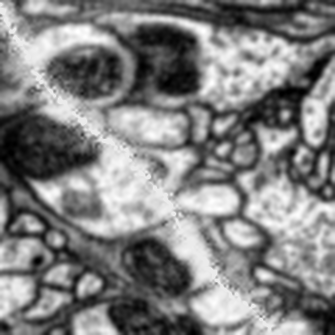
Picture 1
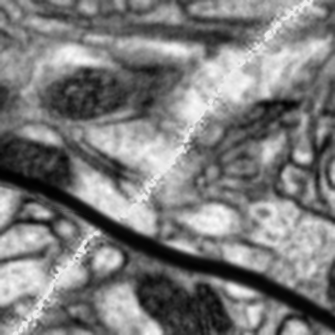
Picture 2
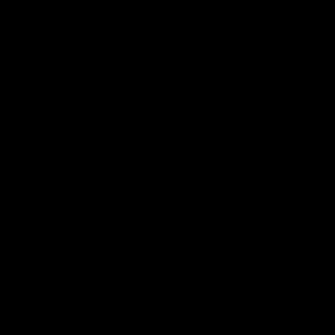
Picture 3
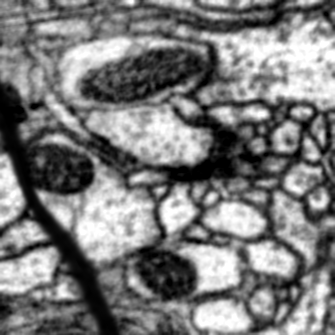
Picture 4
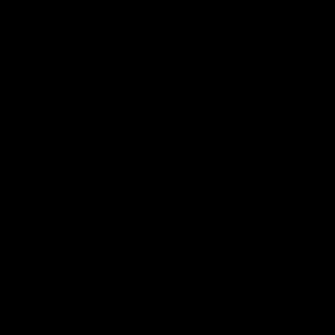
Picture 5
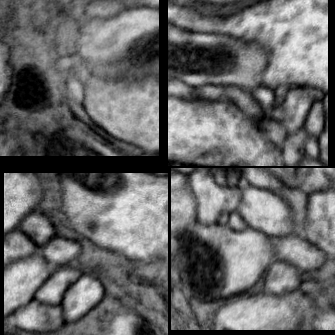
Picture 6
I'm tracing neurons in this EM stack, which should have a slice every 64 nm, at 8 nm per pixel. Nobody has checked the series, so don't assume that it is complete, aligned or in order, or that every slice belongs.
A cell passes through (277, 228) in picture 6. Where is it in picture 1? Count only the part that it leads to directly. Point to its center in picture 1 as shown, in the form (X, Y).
(221, 200)

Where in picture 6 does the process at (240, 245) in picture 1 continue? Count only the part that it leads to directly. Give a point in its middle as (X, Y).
(296, 249)

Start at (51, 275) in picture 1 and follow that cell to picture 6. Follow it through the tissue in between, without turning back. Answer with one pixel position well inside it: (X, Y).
(62, 280)

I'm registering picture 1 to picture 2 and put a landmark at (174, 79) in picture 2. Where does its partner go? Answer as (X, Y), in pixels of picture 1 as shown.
(196, 56)

